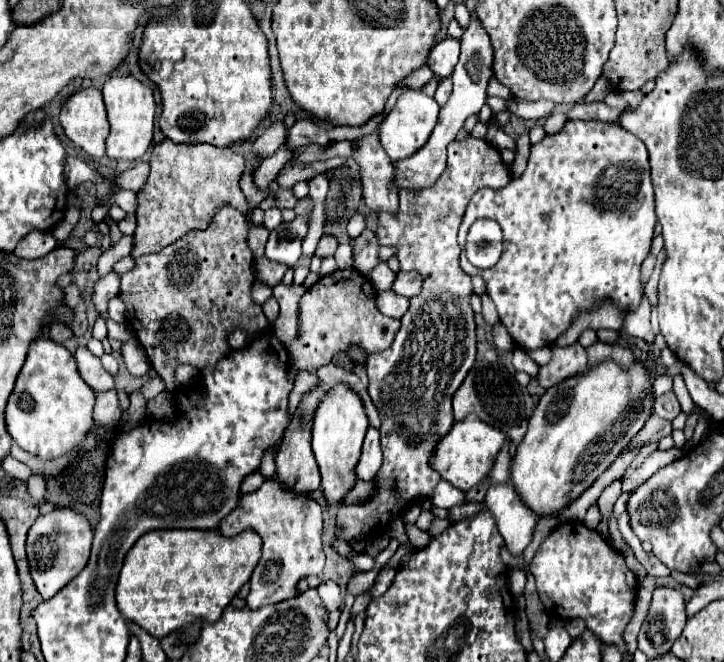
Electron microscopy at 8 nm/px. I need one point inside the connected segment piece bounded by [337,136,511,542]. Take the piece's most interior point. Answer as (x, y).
(412, 382)

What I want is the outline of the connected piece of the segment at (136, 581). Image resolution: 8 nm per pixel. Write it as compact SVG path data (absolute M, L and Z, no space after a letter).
M155 530L141 536L135 546L127 552L125 564L121 568L115 602L119 612L127 622L133 622L147 630L155 638L163 638L173 630L191 624L195 618L215 622L219 620L223 608L239 592L239 588L249 582L253 568L261 558L261 540L255 532L247 530L235 538L225 538L217 530Z

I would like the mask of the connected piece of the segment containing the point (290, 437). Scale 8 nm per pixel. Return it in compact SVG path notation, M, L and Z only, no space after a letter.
M317 388L313 390L311 394L307 394L303 398L303 402L299 404L297 412L293 414L291 418L291 424L289 428L285 430L285 438L281 442L281 448L277 452L277 480L279 484L283 482L283 488L287 488L289 492L295 492L295 494L305 494L309 496L313 490L319 488L321 484L321 476L319 476L319 468L317 468L317 462L315 462L315 456L313 456L313 450L311 450L311 426L313 426L313 414L315 414L315 406L317 402L323 398L323 388Z

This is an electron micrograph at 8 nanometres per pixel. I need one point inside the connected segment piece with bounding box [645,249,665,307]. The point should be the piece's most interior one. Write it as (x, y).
(651, 289)

